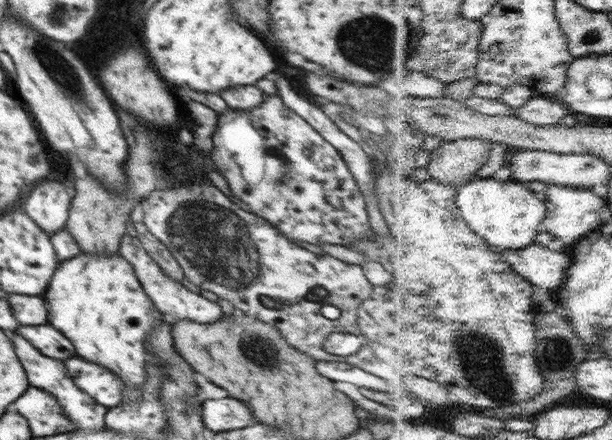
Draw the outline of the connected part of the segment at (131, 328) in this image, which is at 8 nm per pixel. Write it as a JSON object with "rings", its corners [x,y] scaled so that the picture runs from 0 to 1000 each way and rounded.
{"rings":[[[131,577],[116,586],[114,591],[106,591],[105,595],[98,595],[75,652],[75,668],[69,668],[72,673],[72,682],[75,682],[75,700],[78,700],[78,732],[92,745],[92,750],[98,750],[118,782],[121,782],[121,791],[124,791],[124,805],[127,809],[134,809],[134,814],[141,814],[144,823],[157,823],[157,827],[163,827],[163,832],[170,832],[170,836],[176,836],[176,841],[183,841],[203,873],[206,873],[206,882],[203,882],[203,891],[199,891],[199,900],[206,905],[206,909],[199,909],[199,914],[229,914],[225,905],[232,905],[232,886],[225,886],[240,861],[240,845],[237,839],[239,816],[240,816],[240,789],[239,773],[243,766],[243,759],[250,752],[252,739],[268,725],[263,709],[250,693],[250,686],[245,682],[245,675],[235,664],[234,650],[230,641],[225,636],[222,627],[221,614],[217,605],[196,577],[178,577],[176,582],[163,582],[162,577]]]}

